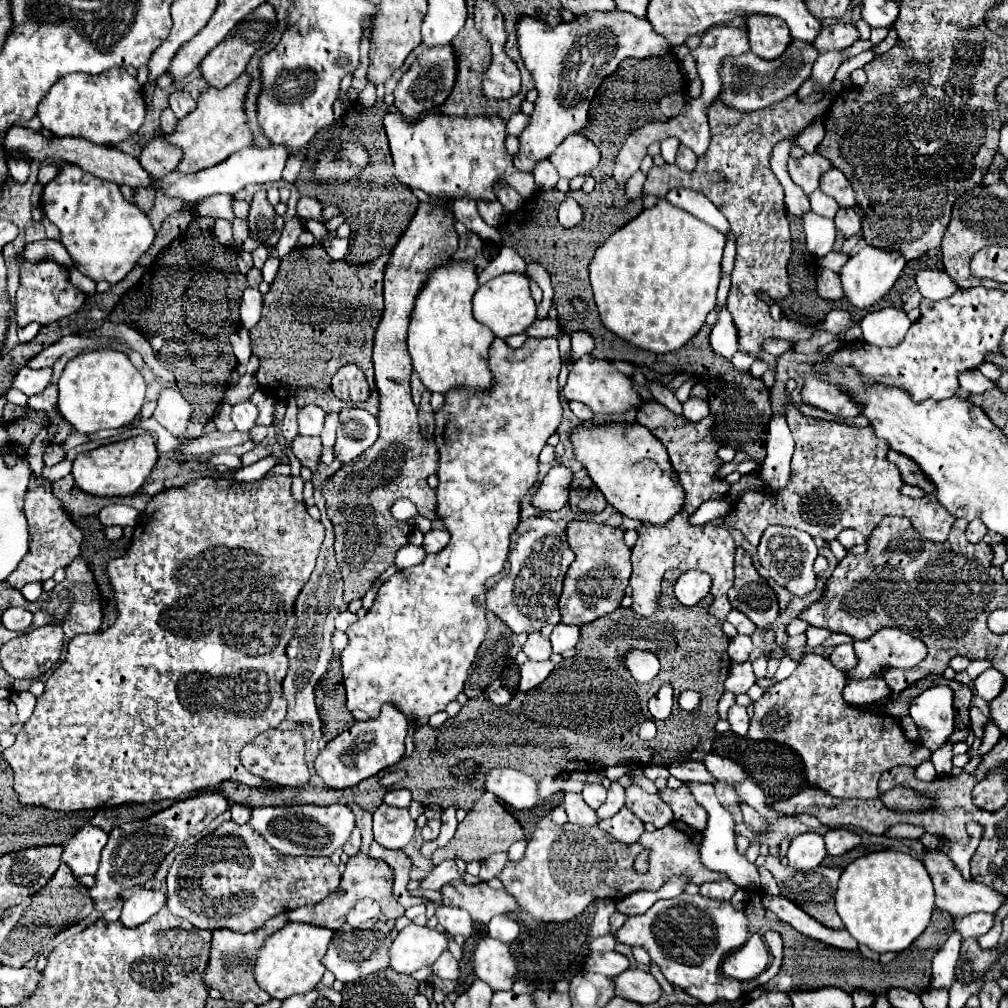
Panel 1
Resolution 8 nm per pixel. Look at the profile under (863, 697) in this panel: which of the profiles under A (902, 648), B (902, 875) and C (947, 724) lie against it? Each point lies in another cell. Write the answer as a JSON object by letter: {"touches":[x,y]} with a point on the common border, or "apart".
{"A":{"touches":[863,679]},"B":"apart","C":"apart"}

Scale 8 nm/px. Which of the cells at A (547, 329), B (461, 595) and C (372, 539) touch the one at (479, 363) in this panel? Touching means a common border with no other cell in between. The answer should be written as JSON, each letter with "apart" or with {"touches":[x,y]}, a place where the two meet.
{"A":"apart","B":{"touches":[491,372]},"C":{"touches":[412,312]}}

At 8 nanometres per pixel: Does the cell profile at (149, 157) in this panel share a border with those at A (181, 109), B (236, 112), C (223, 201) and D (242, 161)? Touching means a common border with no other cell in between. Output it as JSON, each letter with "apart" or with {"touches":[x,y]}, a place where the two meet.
{"A":"apart","B":{"touches":[177,148]},"C":"apart","D":{"touches":[164,176]}}

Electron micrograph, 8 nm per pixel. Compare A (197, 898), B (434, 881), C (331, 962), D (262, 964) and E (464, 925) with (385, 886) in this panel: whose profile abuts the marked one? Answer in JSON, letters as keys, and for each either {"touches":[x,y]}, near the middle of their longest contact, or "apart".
{"A":{"touches":[318,902]},"B":"apart","C":{"touches":[339,927]},"D":{"touches":[312,924]},"E":"apart"}

